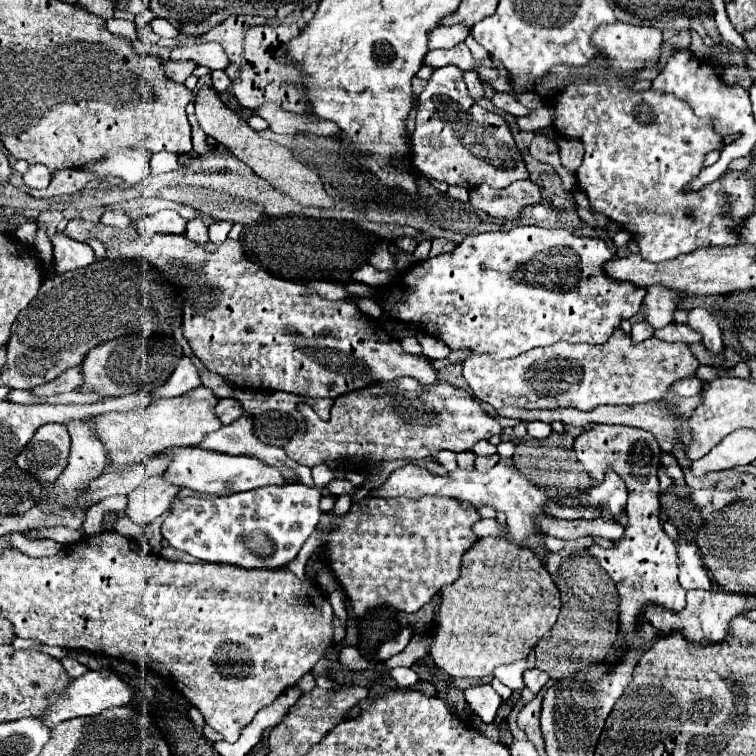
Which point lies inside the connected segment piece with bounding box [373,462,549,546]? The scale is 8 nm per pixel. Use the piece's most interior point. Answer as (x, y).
(503, 487)

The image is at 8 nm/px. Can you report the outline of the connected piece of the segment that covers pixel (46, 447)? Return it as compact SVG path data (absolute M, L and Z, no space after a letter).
M45 424L21 450L17 456L17 466L25 472L31 472L41 482L55 482L65 468L69 446L71 438L65 424Z

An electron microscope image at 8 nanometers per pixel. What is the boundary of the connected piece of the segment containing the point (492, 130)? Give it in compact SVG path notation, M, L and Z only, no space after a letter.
M449 64L431 74L419 96L415 132L411 134L413 166L427 178L455 186L489 184L491 188L505 188L511 182L529 178L515 140L509 136L509 124L473 102L467 94L463 70Z

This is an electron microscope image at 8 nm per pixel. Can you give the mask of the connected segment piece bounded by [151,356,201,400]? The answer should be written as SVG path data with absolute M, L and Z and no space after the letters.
M183 356L181 362L177 364L173 376L163 384L159 386L157 390L151 392L151 398L153 400L159 400L159 398L173 398L173 396L181 396L193 388L201 386L201 378L199 378L199 370L193 366L191 358L189 356Z

